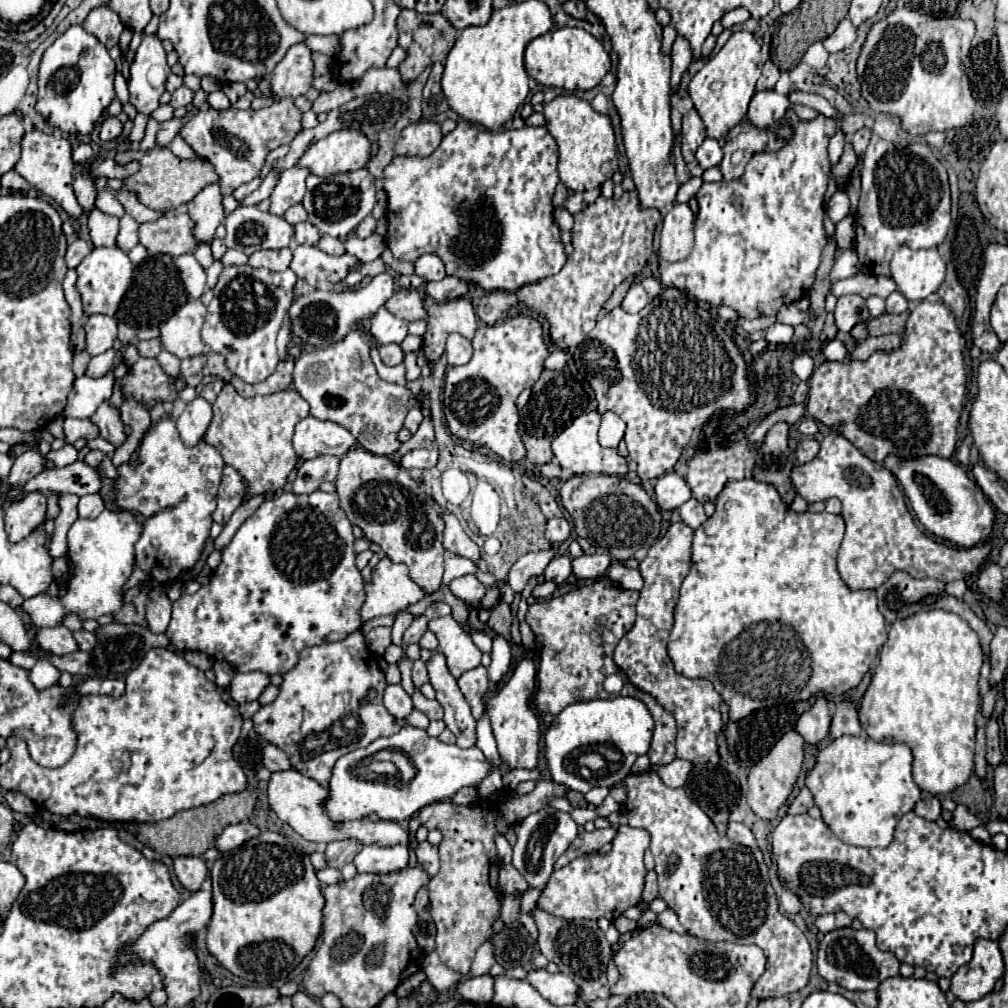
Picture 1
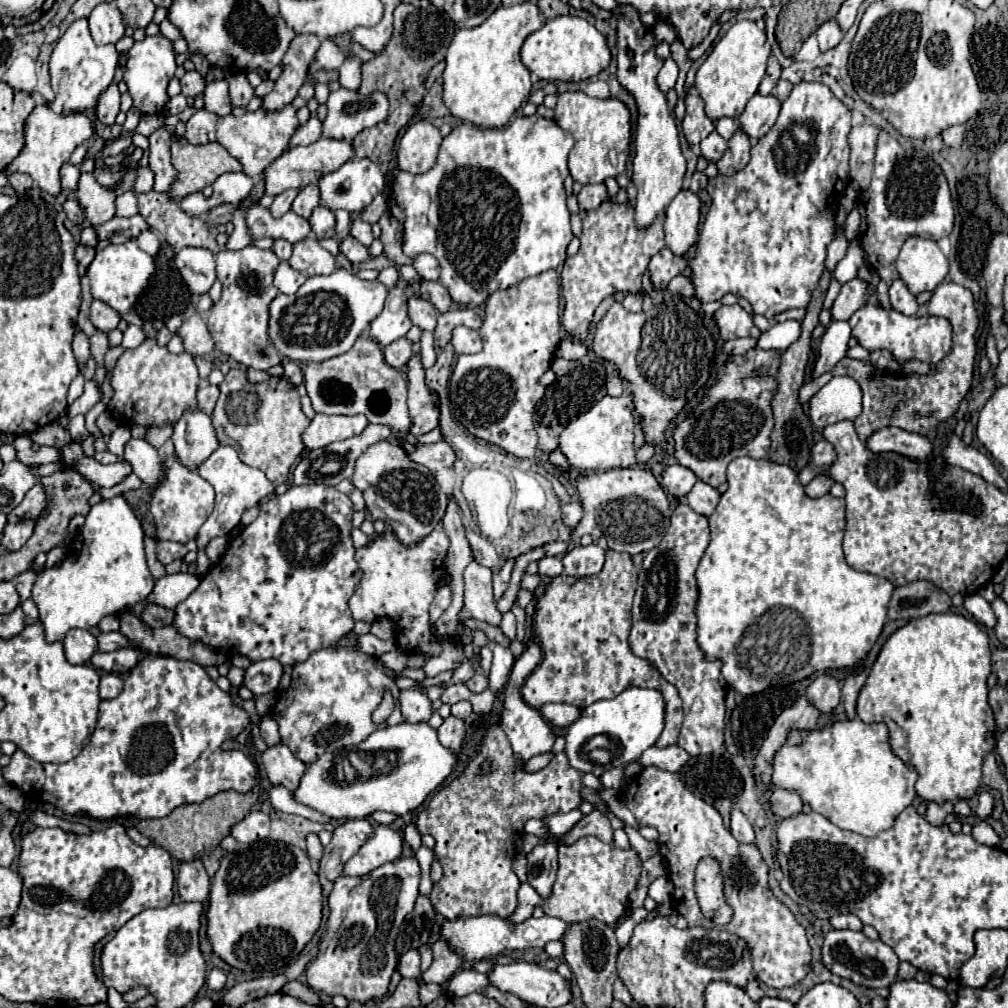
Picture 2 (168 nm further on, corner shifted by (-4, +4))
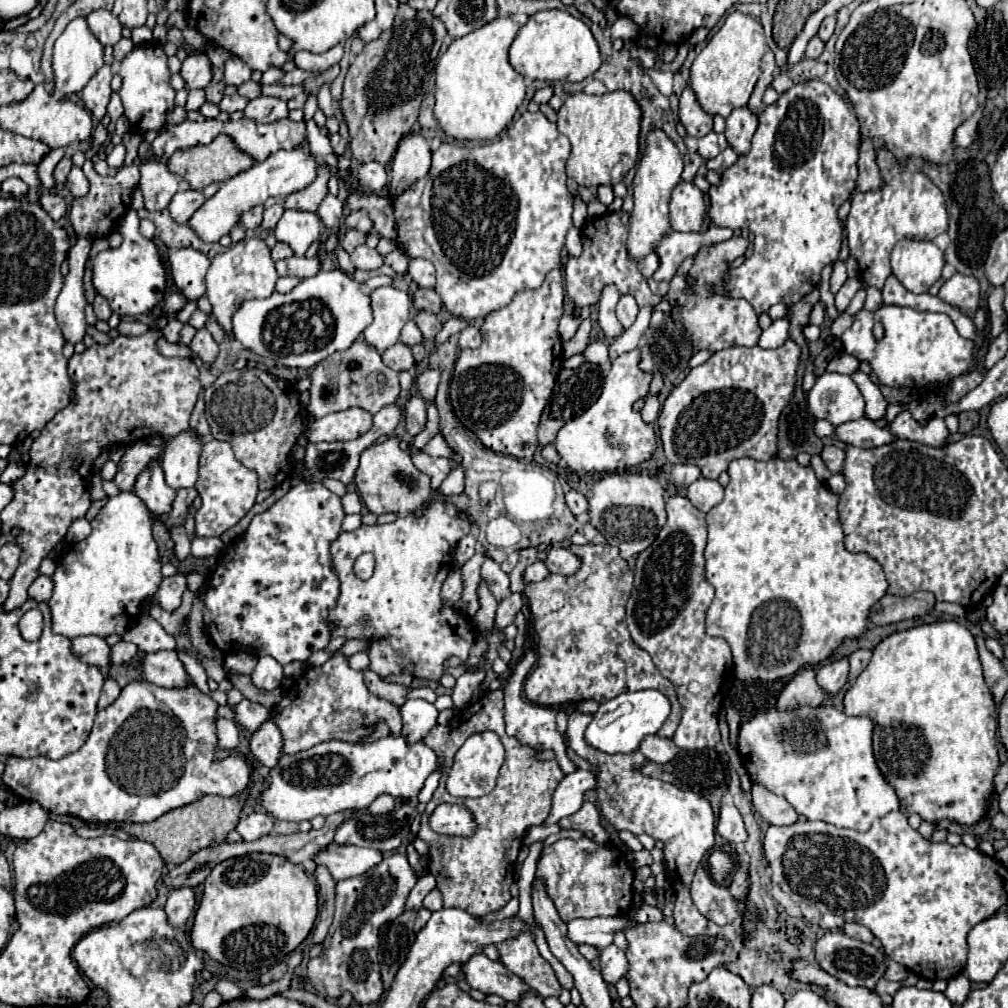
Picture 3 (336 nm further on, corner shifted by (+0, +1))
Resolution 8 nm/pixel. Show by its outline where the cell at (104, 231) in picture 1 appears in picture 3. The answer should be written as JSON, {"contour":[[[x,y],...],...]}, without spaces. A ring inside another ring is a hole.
{"contour":[[[72,167],[68,181],[66,181],[66,189],[72,193],[72,197],[84,197],[88,193],[88,179],[84,177],[80,167]]]}

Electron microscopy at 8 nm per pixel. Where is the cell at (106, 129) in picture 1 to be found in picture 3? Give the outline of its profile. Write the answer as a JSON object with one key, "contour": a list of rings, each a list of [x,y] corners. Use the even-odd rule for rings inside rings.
{"contour":[[[104,65],[104,69],[100,69],[100,73],[96,73],[96,77],[92,77],[92,81],[82,89],[82,101],[86,105],[86,109],[96,117],[102,119],[106,115],[106,107],[110,103],[110,81],[112,81],[112,67]]]}

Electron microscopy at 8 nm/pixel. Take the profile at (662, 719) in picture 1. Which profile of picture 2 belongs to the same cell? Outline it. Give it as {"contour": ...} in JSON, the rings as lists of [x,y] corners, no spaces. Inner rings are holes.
{"contour":[[[606,550],[604,568],[586,578],[556,576],[546,586],[546,592],[536,602],[534,630],[540,638],[544,660],[528,676],[522,686],[524,700],[540,710],[548,702],[566,702],[574,706],[590,706],[604,698],[614,698],[628,686],[656,688],[666,700],[666,726],[656,740],[664,748],[676,744],[684,720],[682,700],[678,690],[666,682],[660,672],[646,660],[632,654],[628,646],[630,608],[636,590],[638,570],[628,554]]]}

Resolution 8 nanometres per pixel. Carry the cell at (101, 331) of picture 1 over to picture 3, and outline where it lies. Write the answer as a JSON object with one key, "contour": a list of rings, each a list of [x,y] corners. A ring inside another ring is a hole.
{"contour":[[[96,295],[96,299],[94,299],[92,307],[94,307],[94,313],[96,313],[96,317],[98,317],[100,321],[108,321],[108,319],[110,319],[112,309],[110,309],[110,305],[108,305],[108,301],[106,301],[104,297]]]}

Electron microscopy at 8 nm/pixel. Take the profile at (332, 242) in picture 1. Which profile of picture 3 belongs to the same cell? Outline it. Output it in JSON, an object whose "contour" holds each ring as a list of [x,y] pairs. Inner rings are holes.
{"contour":[[[360,245],[354,249],[354,253],[350,253],[350,261],[356,269],[364,269],[364,271],[372,271],[372,269],[378,269],[384,259],[378,251],[370,249],[368,245]]]}

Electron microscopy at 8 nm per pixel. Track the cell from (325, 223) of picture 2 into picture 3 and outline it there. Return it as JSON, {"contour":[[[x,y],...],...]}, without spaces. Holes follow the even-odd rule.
{"contour":[[[326,195],[326,199],[320,203],[320,207],[316,211],[316,215],[320,217],[324,229],[336,229],[340,225],[342,207],[344,207],[344,203],[338,197]]]}

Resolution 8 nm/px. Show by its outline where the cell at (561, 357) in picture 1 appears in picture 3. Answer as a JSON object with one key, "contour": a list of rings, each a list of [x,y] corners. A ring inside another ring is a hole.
{"contour":[[[594,341],[590,343],[586,349],[584,349],[584,359],[588,363],[596,363],[596,365],[602,365],[608,361],[608,345],[602,343],[602,341]]]}

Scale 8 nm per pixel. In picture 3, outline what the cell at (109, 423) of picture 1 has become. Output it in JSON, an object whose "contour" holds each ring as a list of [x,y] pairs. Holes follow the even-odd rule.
{"contour":[[[152,461],[136,479],[134,493],[146,503],[146,507],[158,515],[162,521],[168,515],[168,509],[172,505],[172,497],[176,491],[166,485],[164,471],[158,461]]]}

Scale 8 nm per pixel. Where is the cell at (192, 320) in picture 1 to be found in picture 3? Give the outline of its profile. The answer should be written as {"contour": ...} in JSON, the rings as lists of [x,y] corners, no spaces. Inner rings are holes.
{"contour":[[[198,329],[192,343],[190,343],[190,349],[204,361],[204,363],[212,363],[218,355],[218,343],[212,339],[212,335],[208,333],[208,329]]]}

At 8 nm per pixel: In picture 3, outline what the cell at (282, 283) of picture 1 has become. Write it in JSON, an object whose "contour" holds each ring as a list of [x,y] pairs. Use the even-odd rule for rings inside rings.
{"contour":[[[280,277],[280,279],[276,281],[276,291],[278,291],[278,293],[288,293],[288,291],[292,291],[298,283],[300,283],[298,277]]]}

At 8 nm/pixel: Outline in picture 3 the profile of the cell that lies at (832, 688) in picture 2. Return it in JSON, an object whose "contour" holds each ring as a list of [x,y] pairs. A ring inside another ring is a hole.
{"contour":[[[846,659],[826,663],[816,671],[816,681],[828,695],[836,695],[844,687],[846,677],[848,677],[848,661]]]}

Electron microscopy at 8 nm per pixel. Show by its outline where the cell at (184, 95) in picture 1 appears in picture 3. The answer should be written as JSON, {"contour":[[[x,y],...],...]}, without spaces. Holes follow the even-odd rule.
{"contour":[[[188,55],[180,69],[182,79],[186,81],[186,89],[204,89],[212,79],[210,61],[206,55]]]}

